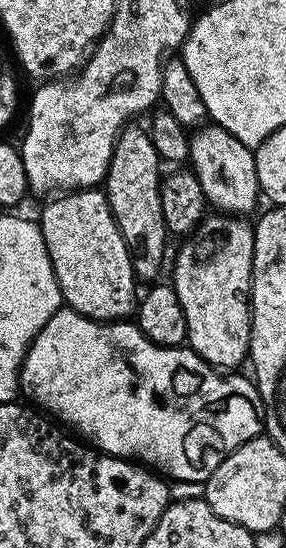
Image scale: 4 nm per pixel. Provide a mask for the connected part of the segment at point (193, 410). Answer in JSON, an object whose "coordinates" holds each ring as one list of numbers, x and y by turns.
{"coordinates":[[62,310,51,317,47,322,47,326,43,326,43,330,39,330,37,337,29,344,29,351,26,352,25,360,21,363,19,388,22,393,29,392,30,398,34,400,32,403,38,409,48,413,50,417,57,418,57,415,61,415,66,420,64,423,78,437,88,438,92,447,96,448,98,452,106,452,109,456,119,456,127,460,140,462,145,466,152,466,173,480,205,483,211,478,211,474,215,474,222,458,228,456,230,452,233,452,239,446,243,446,243,442,262,435,265,430,265,407,261,401,256,383,248,375,245,375,246,377,237,375,241,374,226,374,224,371,214,368,206,360,199,358,199,354,195,354,193,349,188,346,164,348,161,344,151,342,137,329,136,323,92,320,78,312]]}

